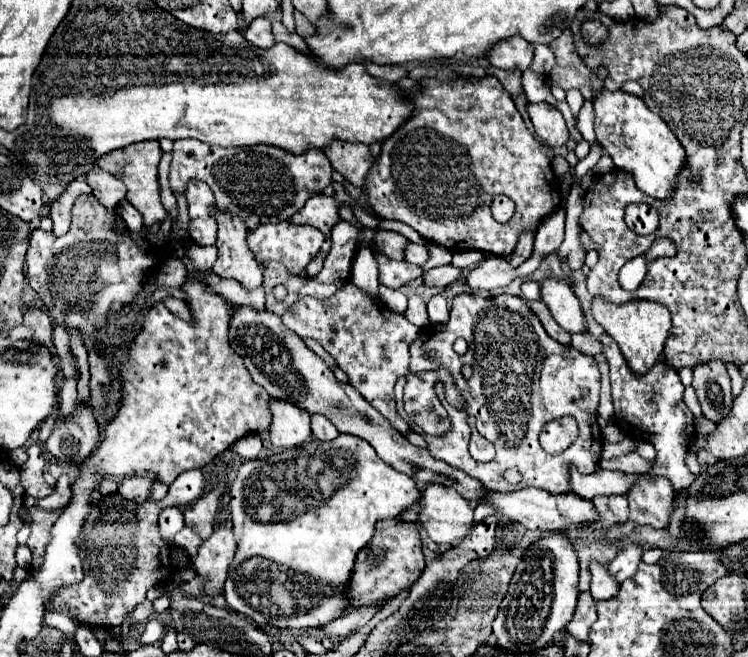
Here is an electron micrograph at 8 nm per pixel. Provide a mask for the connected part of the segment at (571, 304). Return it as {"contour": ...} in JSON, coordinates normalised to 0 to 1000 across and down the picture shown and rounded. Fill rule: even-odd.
{"contour":[[[729,423],[723,429],[723,457],[737,472],[742,490],[761,508],[782,508],[787,502],[777,460],[755,426]]]}

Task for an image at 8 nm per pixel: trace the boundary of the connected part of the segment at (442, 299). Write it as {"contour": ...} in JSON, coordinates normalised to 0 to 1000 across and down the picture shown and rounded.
{"contour":[[[582,447],[574,457],[574,487],[576,490],[598,490],[600,487],[600,469],[598,469],[598,451]]]}

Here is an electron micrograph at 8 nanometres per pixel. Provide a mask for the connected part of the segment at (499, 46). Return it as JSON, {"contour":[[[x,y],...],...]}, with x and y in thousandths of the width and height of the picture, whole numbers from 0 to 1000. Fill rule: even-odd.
{"contour":[[[683,55],[659,67],[648,88],[656,100],[670,107],[705,107],[713,91],[713,70],[697,55]]]}

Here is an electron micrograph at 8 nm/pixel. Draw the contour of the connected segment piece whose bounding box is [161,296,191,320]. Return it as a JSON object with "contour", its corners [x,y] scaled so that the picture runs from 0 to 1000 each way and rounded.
{"contour":[[[223,451],[223,454],[218,454],[215,457],[231,478],[237,478],[239,484],[245,484],[245,487],[255,487],[255,478],[253,478],[253,469],[250,469],[250,463],[245,460],[245,457],[239,457],[239,454],[231,454],[231,451]]]}

